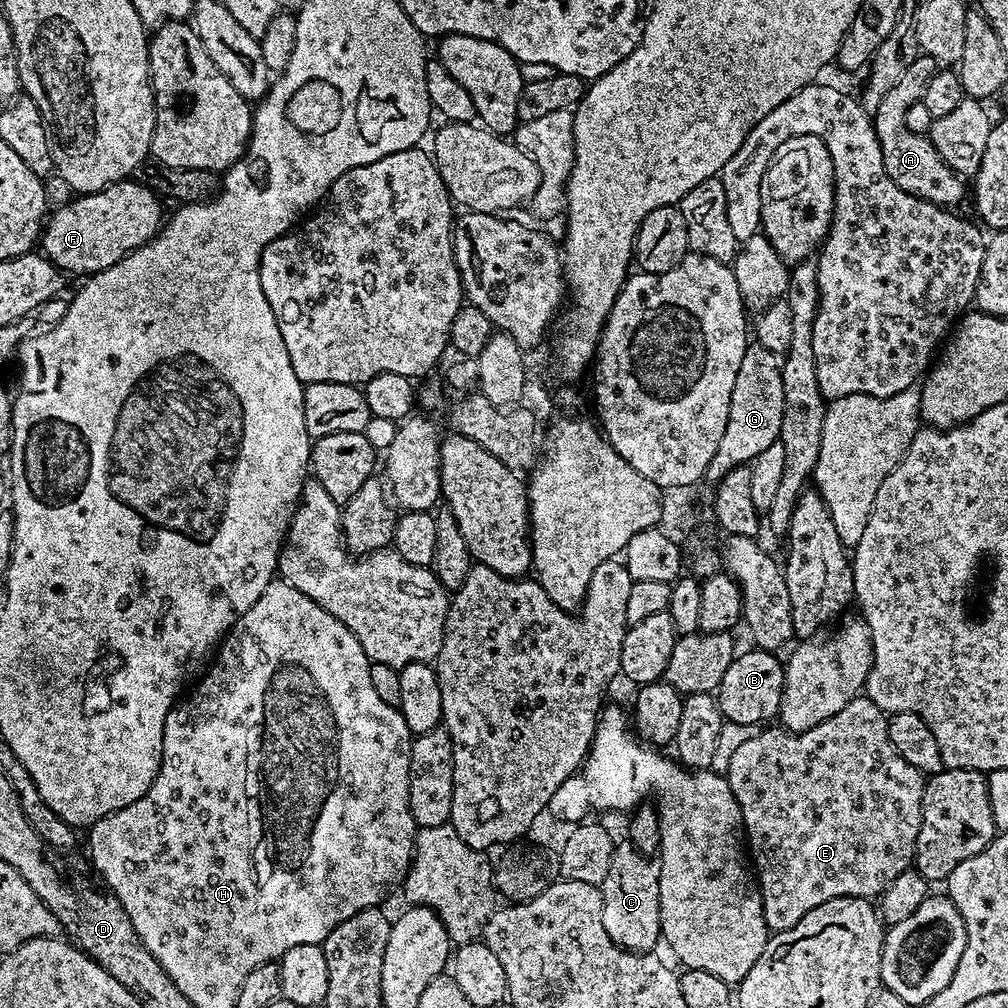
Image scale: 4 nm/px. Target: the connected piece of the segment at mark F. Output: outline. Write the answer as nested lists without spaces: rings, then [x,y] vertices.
[[[136,178],[119,180],[113,187],[103,188],[97,192],[86,192],[77,195],[75,199],[76,201],[72,200],[69,204],[54,209],[53,212],[51,209],[50,219],[43,225],[38,237],[43,256],[65,274],[72,271],[74,275],[80,276],[79,278],[84,278],[99,272],[102,268],[114,266],[124,255],[139,248],[141,244],[147,244],[162,227],[159,208],[159,204],[162,203],[161,197]]]

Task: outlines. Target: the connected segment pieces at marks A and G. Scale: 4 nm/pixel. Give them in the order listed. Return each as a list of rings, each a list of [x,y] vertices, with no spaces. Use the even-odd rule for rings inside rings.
[[[917,55],[916,60],[910,62],[906,74],[894,86],[894,90],[889,90],[886,98],[878,102],[874,109],[874,123],[888,177],[911,196],[919,196],[921,200],[928,200],[931,204],[945,206],[944,204],[958,203],[964,192],[966,196],[965,181],[950,165],[945,164],[927,135],[916,135],[906,126],[907,108],[916,101],[923,101],[926,82],[930,82],[930,78],[937,71],[938,65],[934,58]]]
[[[749,343],[743,352],[734,387],[731,390],[730,410],[727,412],[726,428],[714,458],[708,463],[705,479],[719,483],[732,468],[751,463],[763,450],[777,443],[780,436],[784,395],[779,355],[766,350],[761,344]]]

